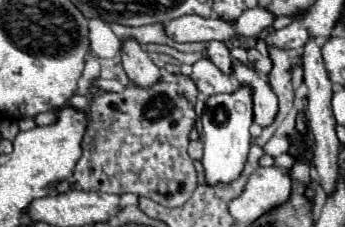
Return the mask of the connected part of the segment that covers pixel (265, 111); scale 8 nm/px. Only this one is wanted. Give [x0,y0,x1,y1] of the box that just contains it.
[232,62,278,126]

